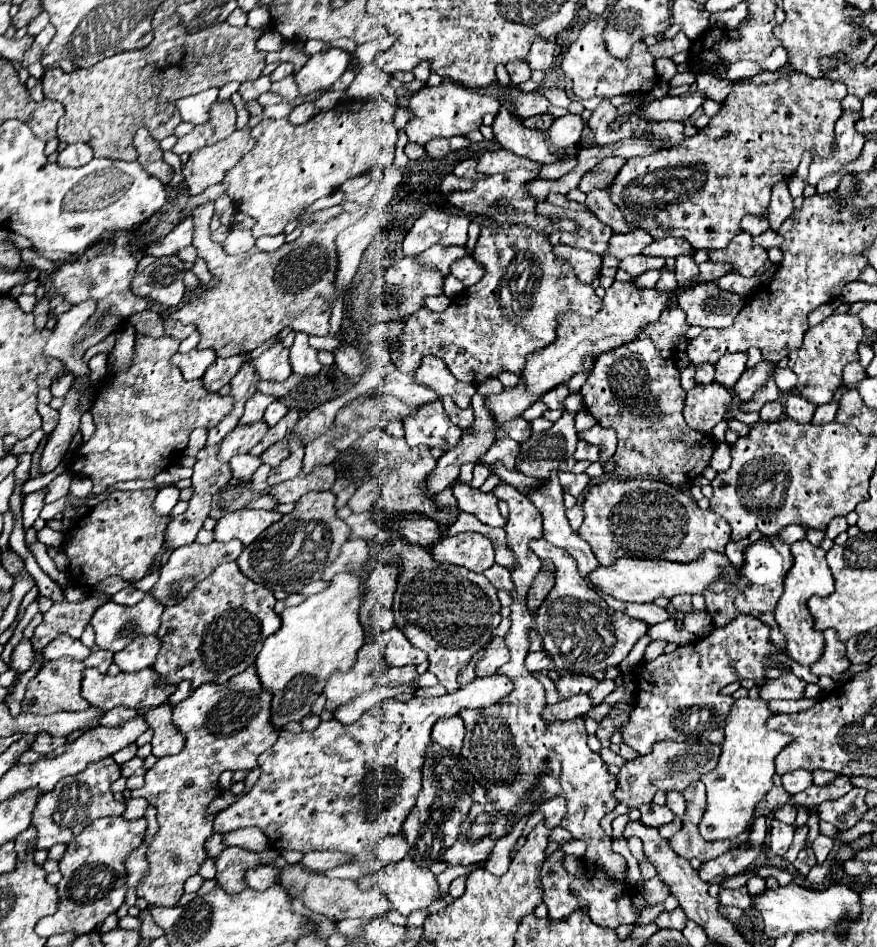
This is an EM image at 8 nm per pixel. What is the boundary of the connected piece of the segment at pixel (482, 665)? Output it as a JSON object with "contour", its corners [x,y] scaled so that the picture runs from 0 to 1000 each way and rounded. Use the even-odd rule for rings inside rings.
{"contour":[[[561,674],[561,678],[550,686],[550,695],[543,701],[543,714],[556,714],[563,712],[570,703],[575,703],[582,697],[579,684],[575,674]]]}

